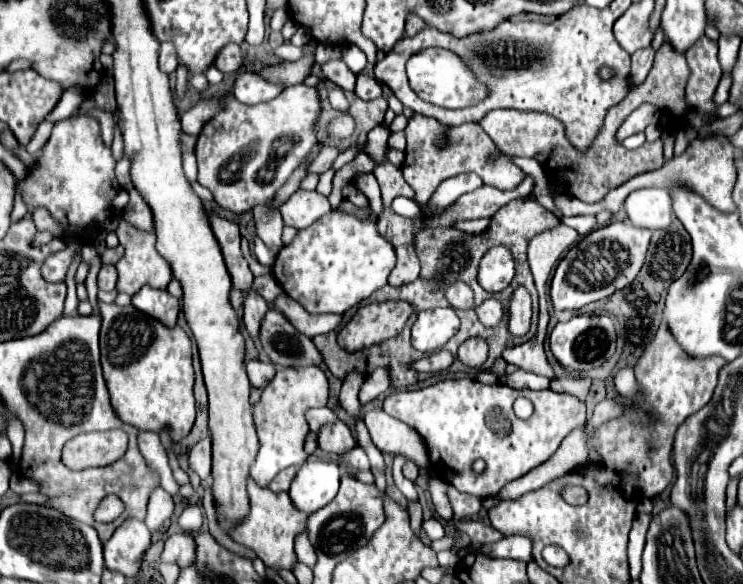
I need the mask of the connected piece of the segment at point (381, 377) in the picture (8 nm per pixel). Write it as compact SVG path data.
M378 368L378 370L374 370L374 372L364 380L364 384L362 384L360 394L358 394L360 404L364 406L364 404L366 404L368 400L372 400L374 396L382 394L384 388L390 388L390 376L388 376L388 372L386 372L384 368Z

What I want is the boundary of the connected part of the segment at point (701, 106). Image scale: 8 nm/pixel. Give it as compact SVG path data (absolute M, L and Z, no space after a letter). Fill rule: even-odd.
M702 36L696 46L686 52L686 62L690 68L690 78L686 84L688 106L708 114L714 112L716 106L712 102L712 96L722 78L722 70L718 64L718 44Z

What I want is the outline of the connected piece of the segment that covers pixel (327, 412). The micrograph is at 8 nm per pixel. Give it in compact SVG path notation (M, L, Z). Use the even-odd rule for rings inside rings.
M312 408L310 412L306 412L306 418L308 418L310 430L314 434L318 434L322 426L332 424L332 422L338 422L338 416L330 408Z

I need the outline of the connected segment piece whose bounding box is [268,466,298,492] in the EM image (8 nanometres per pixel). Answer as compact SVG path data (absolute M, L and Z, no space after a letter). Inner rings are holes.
M290 466L290 468L286 468L286 470L282 470L272 482L270 482L270 490L272 492L286 492L288 488L290 488L290 484L292 484L292 480L294 480L294 476L296 476L296 472L298 472L298 468L294 468L294 466Z

